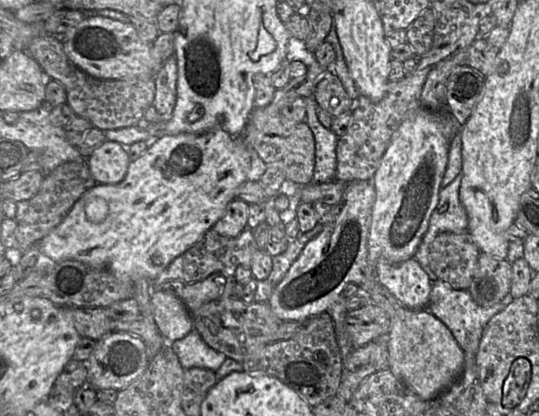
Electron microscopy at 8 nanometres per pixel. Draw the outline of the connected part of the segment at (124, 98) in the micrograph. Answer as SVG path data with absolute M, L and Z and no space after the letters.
M51 35L34 38L26 52L40 65L48 79L58 81L67 93L67 102L78 117L88 120L93 127L102 131L136 126L143 118L146 110L152 106L155 96L154 77L134 77L128 79L105 80L95 78L77 67L66 55L59 37Z

